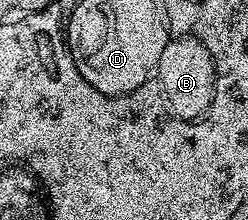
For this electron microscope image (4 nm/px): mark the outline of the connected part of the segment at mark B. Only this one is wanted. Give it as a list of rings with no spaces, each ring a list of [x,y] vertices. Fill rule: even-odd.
[[[187,34],[184,40],[171,38],[161,53],[153,80],[154,83],[159,83],[157,91],[163,99],[164,110],[175,112],[177,122],[195,124],[207,116],[217,98],[218,61],[215,61],[214,55],[210,53],[209,45],[198,40],[194,34]]]

